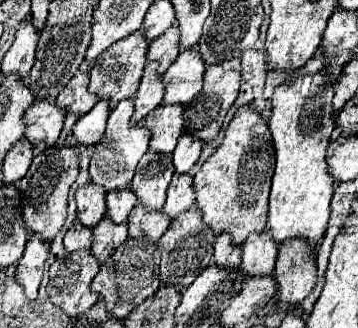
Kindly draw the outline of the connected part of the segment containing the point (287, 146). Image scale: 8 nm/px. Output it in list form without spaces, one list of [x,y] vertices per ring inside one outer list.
[[[327,73],[317,75],[301,75],[287,85],[279,85],[273,93],[273,115],[269,121],[269,131],[275,143],[275,175],[271,183],[269,195],[269,215],[267,215],[267,231],[271,233],[275,243],[285,243],[289,239],[303,239],[311,251],[315,251],[327,231],[329,225],[329,201],[333,195],[333,181],[327,173],[325,151],[329,145],[329,137],[335,129],[333,109],[333,87],[329,85]]]

